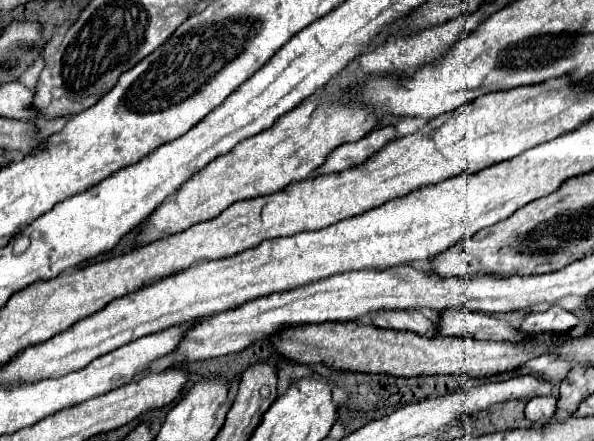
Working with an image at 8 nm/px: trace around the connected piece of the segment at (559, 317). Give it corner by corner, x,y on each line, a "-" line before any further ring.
552,306
546,312
528,312
524,316
520,332
568,332
578,324
578,318
572,312
566,312
560,306

